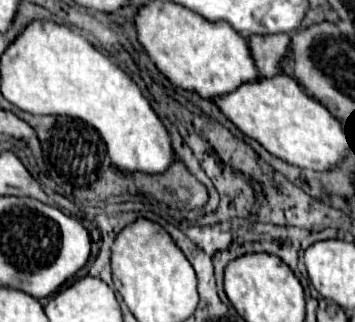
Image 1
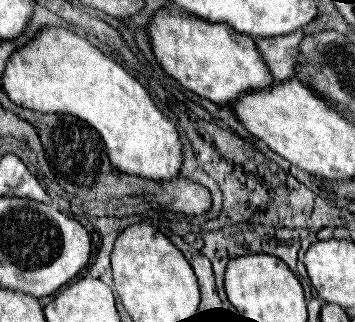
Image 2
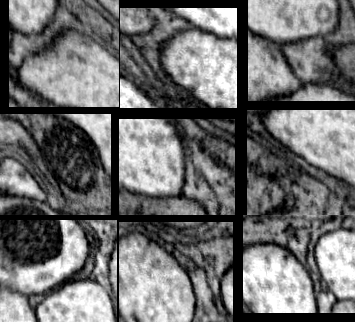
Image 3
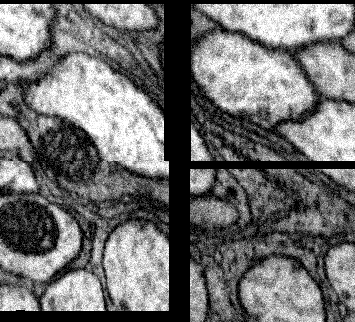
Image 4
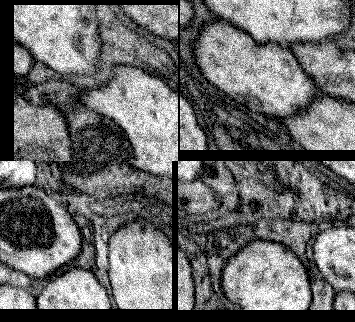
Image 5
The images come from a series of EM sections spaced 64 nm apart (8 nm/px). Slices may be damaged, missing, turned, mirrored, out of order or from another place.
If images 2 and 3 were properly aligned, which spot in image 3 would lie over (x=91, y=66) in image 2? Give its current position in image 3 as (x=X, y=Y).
(x=97, y=65)

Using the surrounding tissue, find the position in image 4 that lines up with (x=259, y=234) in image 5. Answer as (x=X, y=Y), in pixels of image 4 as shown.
(x=274, y=251)

